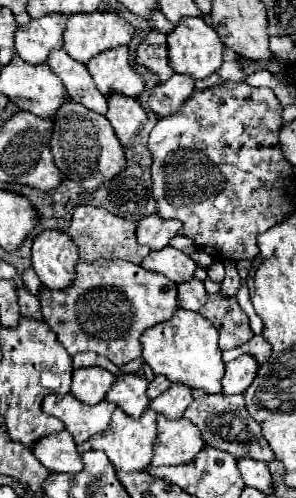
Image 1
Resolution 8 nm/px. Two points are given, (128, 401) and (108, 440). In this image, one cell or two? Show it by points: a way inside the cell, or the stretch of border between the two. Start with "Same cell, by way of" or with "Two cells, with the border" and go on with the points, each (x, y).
Two cells, with the border (117, 407), (121, 408), (129, 417), (132, 416), (132, 418), (139, 418), (142, 415), (142, 412), (144, 412), (144, 410), (147, 407), (149, 407)

